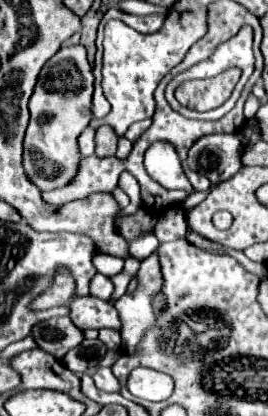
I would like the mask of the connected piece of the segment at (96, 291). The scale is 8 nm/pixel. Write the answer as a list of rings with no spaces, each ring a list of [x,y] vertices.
[[[95,275],[91,281],[91,295],[99,297],[99,299],[109,299],[111,293],[113,293],[111,279],[105,275]]]

